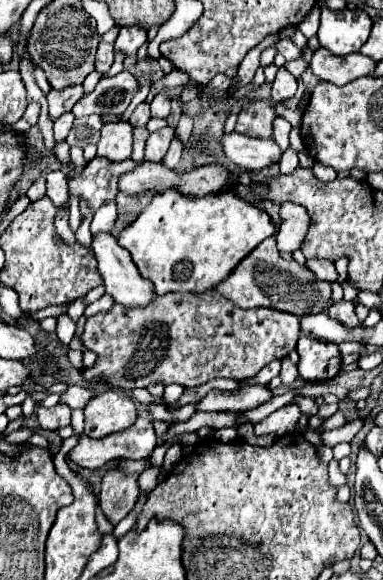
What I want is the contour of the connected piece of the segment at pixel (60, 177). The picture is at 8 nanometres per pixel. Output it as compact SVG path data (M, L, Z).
M54 169L54 171L48 171L46 175L48 183L48 191L46 195L60 207L60 209L66 209L64 203L68 203L68 179L66 179L66 173L60 171L60 169Z

